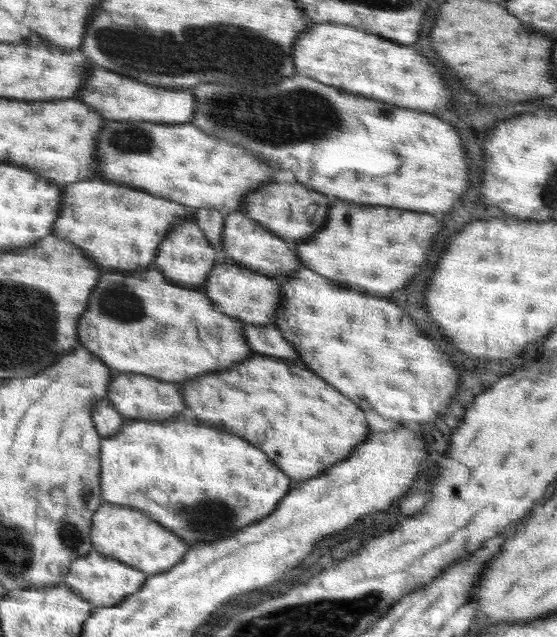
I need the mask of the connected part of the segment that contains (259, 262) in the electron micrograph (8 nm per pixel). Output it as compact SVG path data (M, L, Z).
M242 212L226 214L222 235L222 252L226 260L276 281L284 282L292 272L303 266L296 255L294 245L274 235Z

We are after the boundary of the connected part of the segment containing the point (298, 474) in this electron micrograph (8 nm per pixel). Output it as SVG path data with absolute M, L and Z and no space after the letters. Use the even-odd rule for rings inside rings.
M252 356L250 360L236 364L236 368L218 372L218 376L198 376L194 384L180 388L184 394L184 403L198 416L198 420L202 420L210 428L232 432L248 440L250 444L256 444L266 452L266 456L272 456L272 462L297 485L327 471L332 464L338 462L338 454L340 460L344 460L350 454L352 446L366 438L368 422L364 418L364 412L360 408L356 410L356 404L352 404L352 400L348 400L326 380L304 368L304 364L294 360L297 359L278 360L268 356Z

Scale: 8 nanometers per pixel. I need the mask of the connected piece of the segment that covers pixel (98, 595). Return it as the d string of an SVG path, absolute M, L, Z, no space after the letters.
M92 550L90 554L71 564L64 585L80 597L90 601L92 605L109 607L120 604L122 598L126 598L126 596L130 598L132 595L136 595L136 592L144 587L147 578L148 575L138 568L133 568L132 565L124 564L121 560L104 556Z

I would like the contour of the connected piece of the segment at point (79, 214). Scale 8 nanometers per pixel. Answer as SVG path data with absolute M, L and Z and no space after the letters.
M94 178L64 185L62 210L59 218L55 220L55 229L51 235L80 246L86 252L86 256L90 256L94 262L100 264L102 272L110 272L110 270L131 272L145 270L150 266L156 258L160 242L178 224L190 223L191 220L196 222L196 209L193 207L120 183Z

